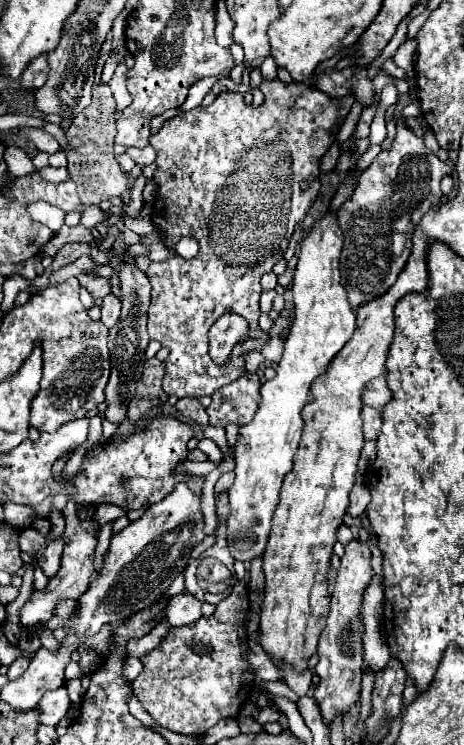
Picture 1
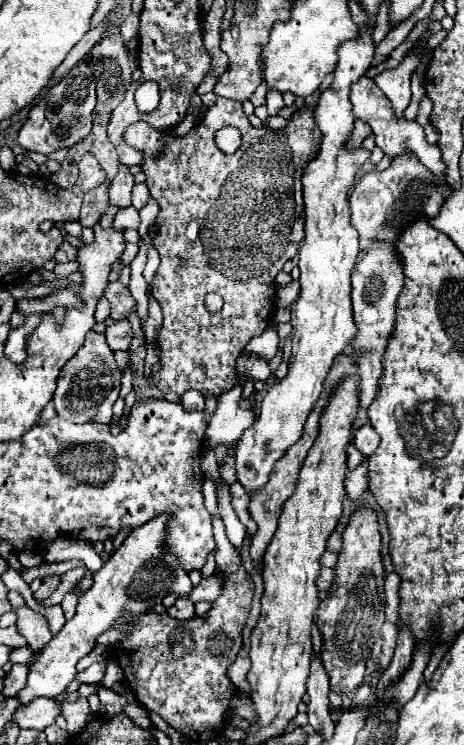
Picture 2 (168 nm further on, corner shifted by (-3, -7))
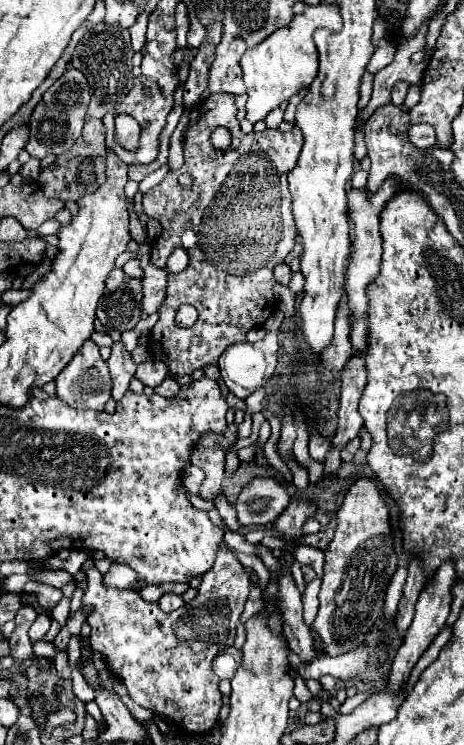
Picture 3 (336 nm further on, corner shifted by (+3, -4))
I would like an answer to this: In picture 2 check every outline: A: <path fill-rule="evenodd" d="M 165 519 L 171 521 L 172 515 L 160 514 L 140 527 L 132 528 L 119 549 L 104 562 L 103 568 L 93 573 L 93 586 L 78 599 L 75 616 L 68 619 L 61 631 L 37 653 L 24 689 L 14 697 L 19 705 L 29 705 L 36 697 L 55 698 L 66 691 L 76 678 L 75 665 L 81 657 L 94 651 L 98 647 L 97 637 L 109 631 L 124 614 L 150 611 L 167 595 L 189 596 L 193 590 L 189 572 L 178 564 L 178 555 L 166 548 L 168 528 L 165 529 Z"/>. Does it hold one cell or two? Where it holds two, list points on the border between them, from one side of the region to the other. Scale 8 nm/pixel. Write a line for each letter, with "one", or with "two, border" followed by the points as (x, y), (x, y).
A: one

